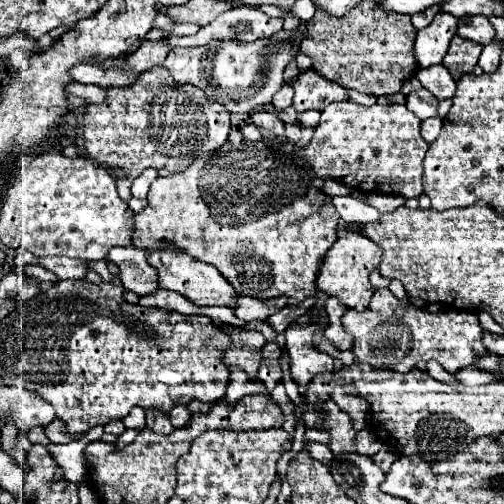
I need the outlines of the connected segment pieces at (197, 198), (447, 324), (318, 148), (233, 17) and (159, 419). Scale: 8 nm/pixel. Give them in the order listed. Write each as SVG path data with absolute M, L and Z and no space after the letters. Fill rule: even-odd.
M241 141L239 145L225 143L223 147L215 149L215 153L207 153L193 161L183 173L175 173L169 177L157 177L151 183L147 201L149 205L137 213L137 229L133 235L141 235L141 231L157 231L157 239L161 241L177 241L177 243L189 243L189 255L197 261L209 263L219 269L219 273L231 281L235 291L239 295L249 295L261 301L287 295L289 305L301 303L307 297L319 297L319 305L293 321L287 331L287 351L291 357L291 379L297 385L307 385L313 381L319 373L333 371L333 359L325 353L319 353L313 347L313 335L323 333L327 329L327 313L325 313L325 301L317 287L315 279L321 267L321 261L325 253L331 249L331 245L337 241L337 225L339 225L339 213L335 211L331 199L313 185L313 179L307 171L307 167L301 161L291 161L289 165L277 165L267 167L267 173L263 171L251 171L249 163L255 157L253 149L247 149L247 145L267 145L263 141L251 143ZM315 311L321 311L321 323L311 323L311 317Z
M375 289L365 311L347 309L341 319L345 331L355 339L353 353L359 363L369 363L379 369L411 371L419 361L437 361L447 373L457 373L477 363L487 347L483 345L483 329L477 313L447 309L445 313L429 313L415 307L411 301L397 299L389 289Z
M351 101L331 103L321 111L321 121L315 127L315 135L309 147L299 151L299 157L319 179L343 179L345 185L361 193L393 193L407 199L419 197L423 193L423 157L429 147L419 133L419 123L419 117L415 117L415 113L411 113L405 105L363 107Z
M239 5L221 13L215 21L201 27L193 37L179 37L169 35L169 45L172 48L201 47L211 41L243 41L251 43L257 39L267 39L273 33L281 31L283 21L271 19L259 7L245 7Z
M149 411L147 413L147 429L155 431L159 435L167 435L167 433L173 431L173 425L171 425L171 421L165 415L161 415L157 411Z

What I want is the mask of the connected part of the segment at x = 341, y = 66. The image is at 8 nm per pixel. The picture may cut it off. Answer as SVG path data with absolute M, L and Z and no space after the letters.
M361 1L343 17L327 17L317 7L315 15L307 21L307 37L301 41L301 53L313 59L313 69L325 79L367 93L373 97L395 95L401 91L405 79L417 73L413 45L417 29L411 25L409 15L387 13L379 9L377 1Z

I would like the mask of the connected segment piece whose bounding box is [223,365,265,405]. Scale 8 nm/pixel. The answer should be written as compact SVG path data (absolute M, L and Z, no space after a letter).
M231 365L229 371L231 371L231 377L227 383L227 393L223 397L223 401L227 401L227 405L235 405L235 401L239 401L239 397L265 391L265 385L257 377L249 377L241 367Z

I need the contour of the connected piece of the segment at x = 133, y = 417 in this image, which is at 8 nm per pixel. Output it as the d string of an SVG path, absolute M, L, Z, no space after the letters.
M133 407L129 417L123 419L127 429L145 429L145 417L143 417L143 409L141 407Z

